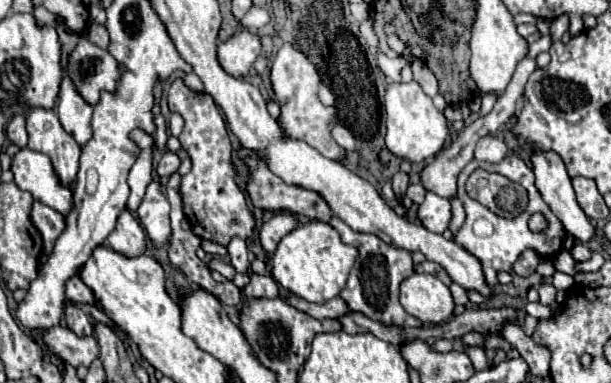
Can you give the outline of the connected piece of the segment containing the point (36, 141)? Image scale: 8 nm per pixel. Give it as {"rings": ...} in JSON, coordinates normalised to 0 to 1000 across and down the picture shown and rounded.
{"rings":[[[52,287],[43,303],[46,386],[82,407],[98,480],[115,486],[128,454],[131,381],[108,350],[88,287]]]}

